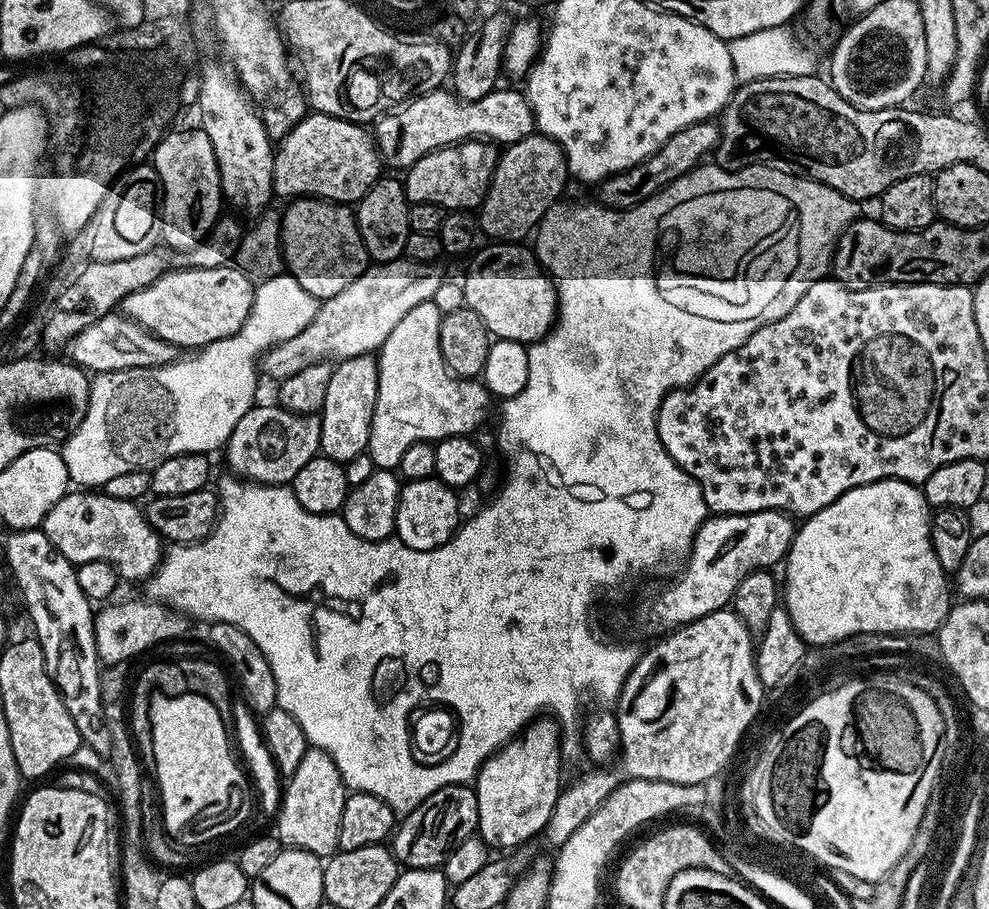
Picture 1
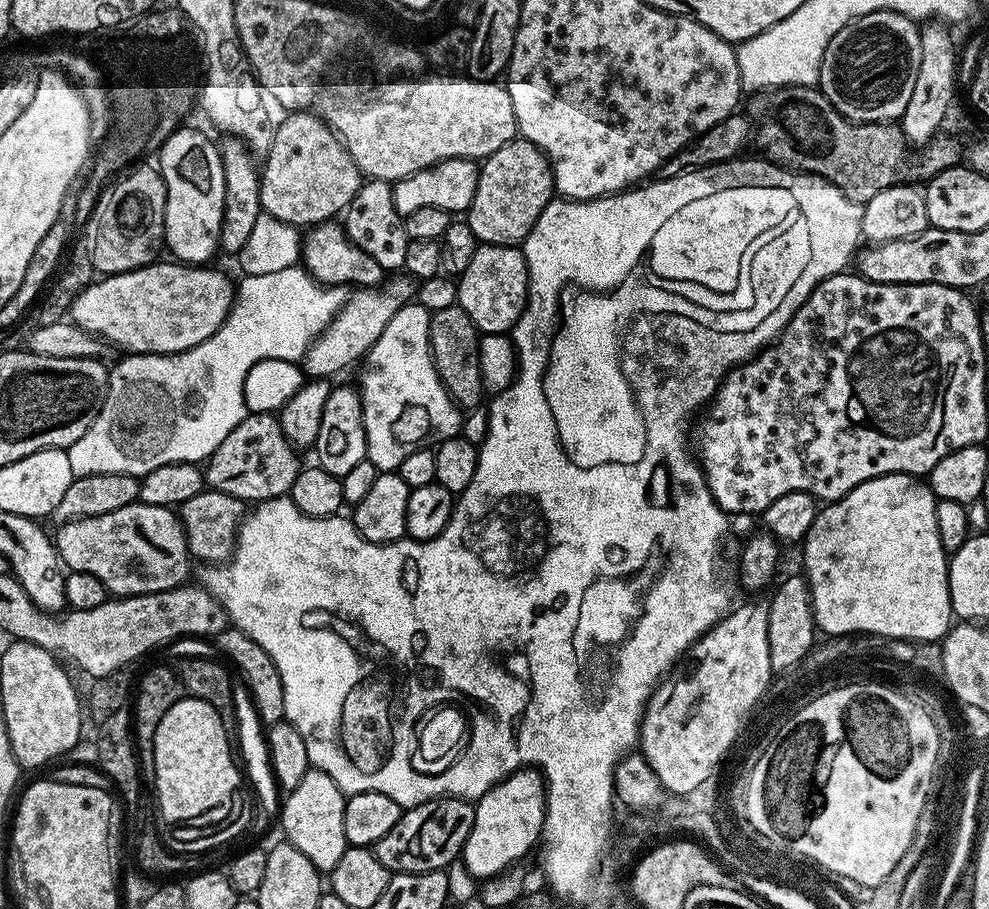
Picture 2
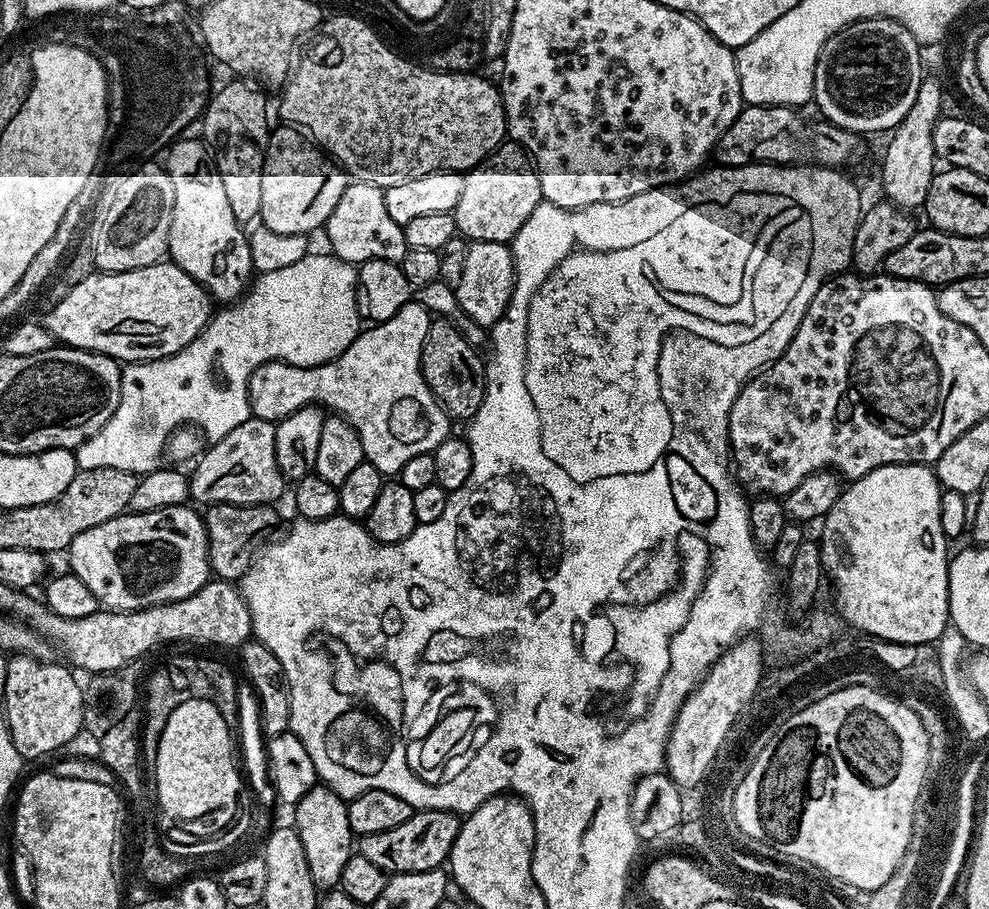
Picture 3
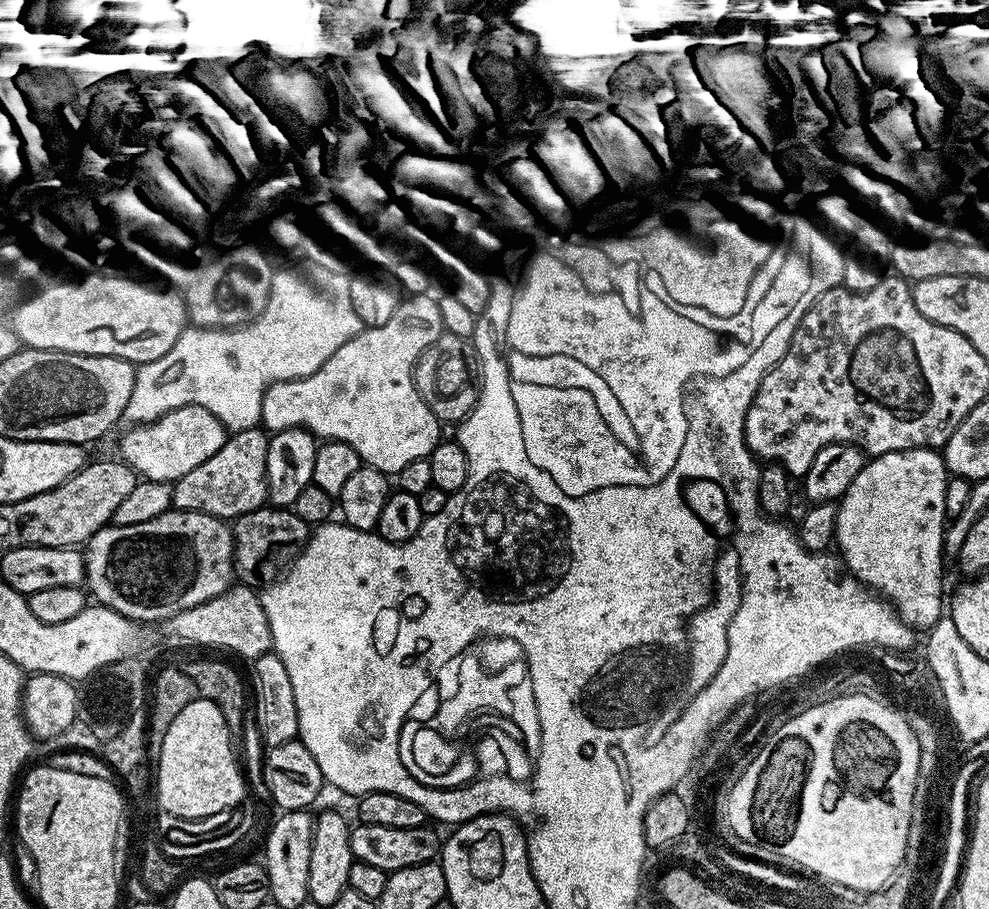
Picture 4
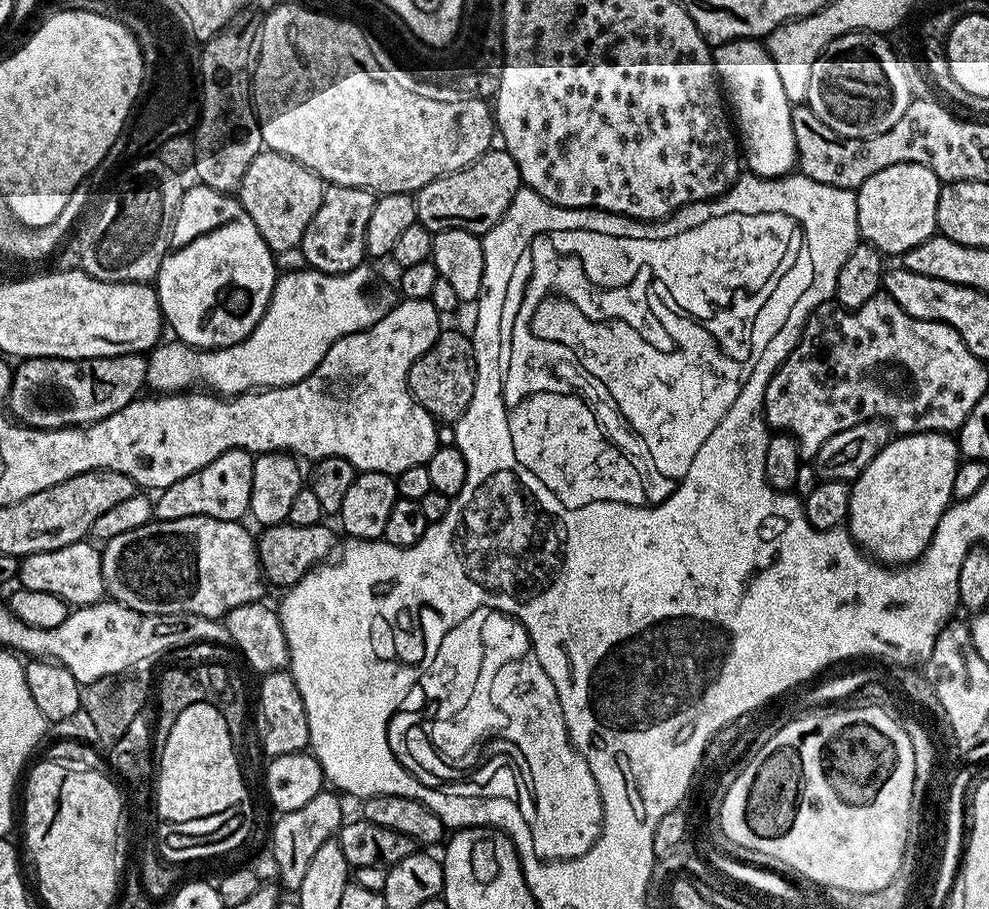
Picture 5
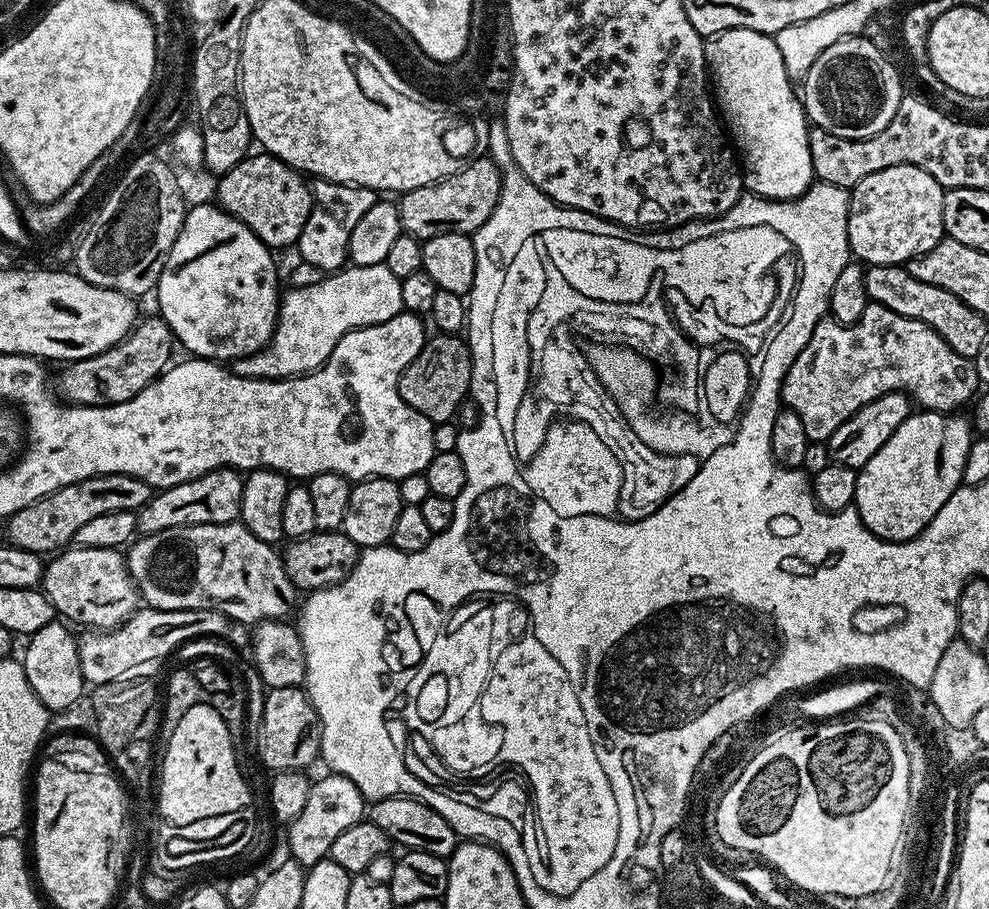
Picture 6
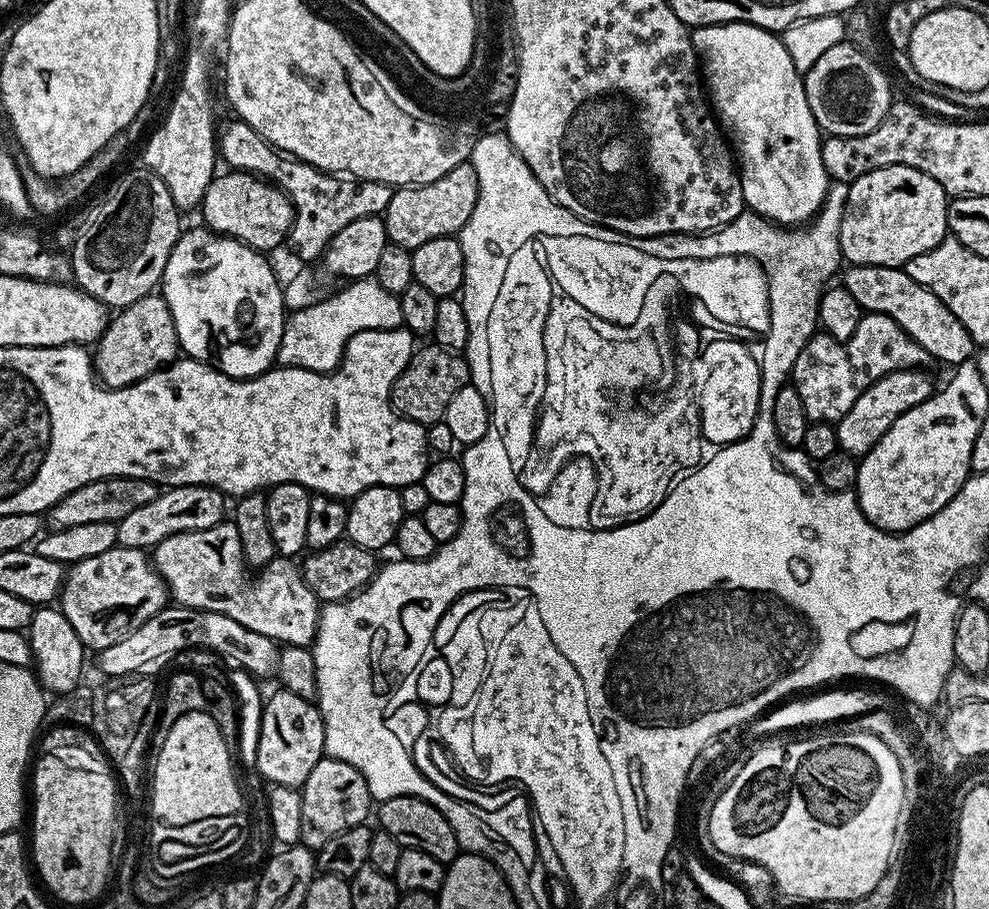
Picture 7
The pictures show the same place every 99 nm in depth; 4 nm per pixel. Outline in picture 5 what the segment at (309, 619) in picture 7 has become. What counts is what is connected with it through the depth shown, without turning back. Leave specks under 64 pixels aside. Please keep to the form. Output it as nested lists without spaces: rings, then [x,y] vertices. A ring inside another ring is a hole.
[[[194,515],[153,520],[138,530],[126,530],[118,538],[103,541],[104,591],[115,603],[139,613],[194,613],[223,619],[230,610],[265,597],[256,540],[244,526],[241,521]]]

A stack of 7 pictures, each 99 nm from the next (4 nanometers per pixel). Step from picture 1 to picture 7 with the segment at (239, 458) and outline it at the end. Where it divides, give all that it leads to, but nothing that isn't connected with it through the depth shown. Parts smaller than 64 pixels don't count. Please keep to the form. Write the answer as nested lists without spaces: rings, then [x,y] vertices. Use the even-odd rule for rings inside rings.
[[[187,484],[177,488],[165,487],[154,498],[154,502],[146,502],[146,506],[133,510],[131,514],[126,514],[126,518],[118,521],[116,543],[121,548],[152,550],[171,535],[206,530],[224,522],[226,520],[224,503],[226,503],[224,493],[205,484]]]

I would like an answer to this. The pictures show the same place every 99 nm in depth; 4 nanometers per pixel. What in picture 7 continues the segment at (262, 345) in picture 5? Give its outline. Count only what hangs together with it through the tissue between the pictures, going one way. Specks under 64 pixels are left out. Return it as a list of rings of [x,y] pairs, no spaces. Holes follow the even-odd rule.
[[[361,278],[353,280],[341,292],[333,291],[324,299],[316,299],[313,305],[305,309],[293,311],[284,321],[284,333],[276,360],[286,368],[305,368],[311,372],[334,372],[340,367],[340,361],[344,358],[344,351],[354,338],[362,330],[390,330],[402,325],[402,306],[399,296],[390,294],[386,286],[382,286],[375,278]]]

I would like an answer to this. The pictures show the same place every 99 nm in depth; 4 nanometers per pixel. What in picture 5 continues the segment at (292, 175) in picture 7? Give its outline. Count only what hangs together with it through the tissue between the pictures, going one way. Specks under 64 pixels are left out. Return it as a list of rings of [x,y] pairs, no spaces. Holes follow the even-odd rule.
[[[328,184],[322,194],[322,206],[314,213],[314,218],[306,226],[302,234],[302,242],[298,249],[299,255],[304,255],[304,260],[309,269],[325,272],[331,276],[337,276],[343,272],[349,272],[361,267],[366,260],[366,222],[370,222],[370,210],[374,210],[376,196],[367,188],[355,188],[354,186],[342,186],[341,184]]]

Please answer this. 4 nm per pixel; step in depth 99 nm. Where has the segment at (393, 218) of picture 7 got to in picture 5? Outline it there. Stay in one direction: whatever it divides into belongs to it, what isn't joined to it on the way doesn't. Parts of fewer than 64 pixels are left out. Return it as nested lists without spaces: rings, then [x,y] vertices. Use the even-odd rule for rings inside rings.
[[[493,146],[465,168],[426,182],[414,194],[416,218],[429,232],[466,230],[483,234],[506,214],[516,191],[521,188],[518,162],[503,147]]]

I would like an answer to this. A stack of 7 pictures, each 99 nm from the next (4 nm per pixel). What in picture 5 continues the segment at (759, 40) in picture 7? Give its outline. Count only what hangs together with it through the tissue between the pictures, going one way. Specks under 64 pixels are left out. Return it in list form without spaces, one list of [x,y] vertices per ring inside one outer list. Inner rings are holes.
[[[752,38],[720,42],[710,52],[710,59],[742,141],[742,160],[747,171],[769,178],[786,176],[797,167],[796,135],[792,125],[794,104],[786,98],[772,60],[765,49],[756,44],[759,43]]]

